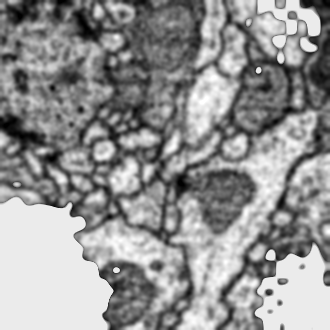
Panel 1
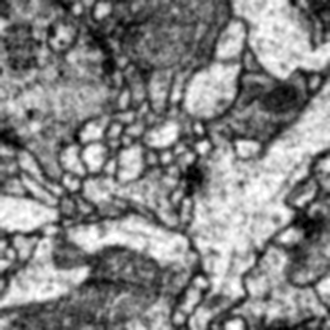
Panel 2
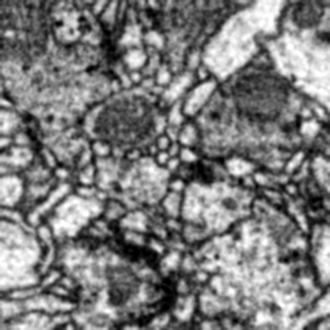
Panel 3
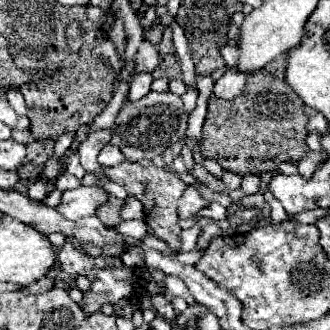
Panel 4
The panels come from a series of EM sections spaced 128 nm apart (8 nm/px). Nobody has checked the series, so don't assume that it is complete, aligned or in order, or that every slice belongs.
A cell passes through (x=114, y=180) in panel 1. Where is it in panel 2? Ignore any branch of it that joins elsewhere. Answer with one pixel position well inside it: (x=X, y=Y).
(x=132, y=161)

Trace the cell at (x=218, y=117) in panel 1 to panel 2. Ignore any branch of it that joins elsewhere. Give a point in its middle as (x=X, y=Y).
(x=210, y=94)

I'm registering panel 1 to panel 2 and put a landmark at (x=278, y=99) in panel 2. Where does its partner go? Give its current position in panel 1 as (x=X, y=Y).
(x=269, y=105)

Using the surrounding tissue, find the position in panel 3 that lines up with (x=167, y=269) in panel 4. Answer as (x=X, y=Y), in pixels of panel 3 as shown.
(x=178, y=276)

